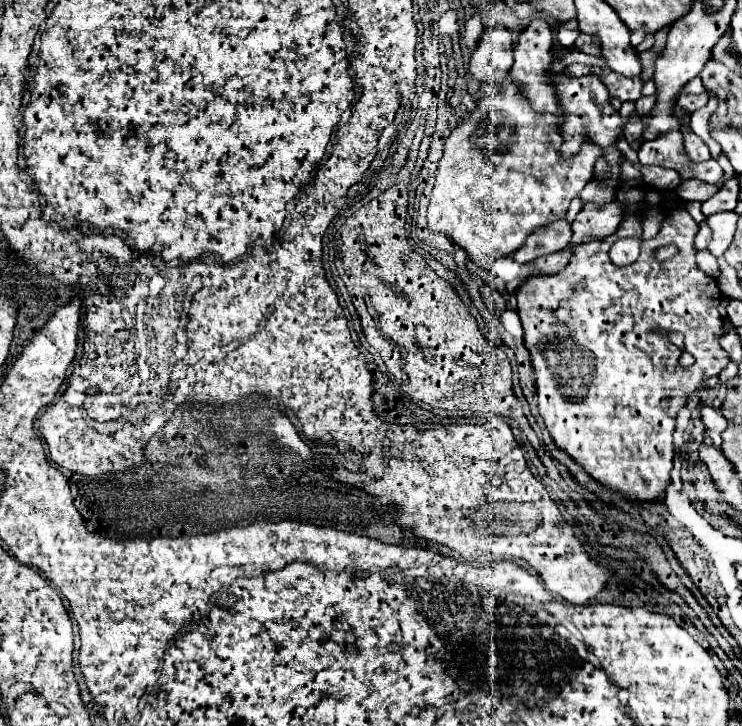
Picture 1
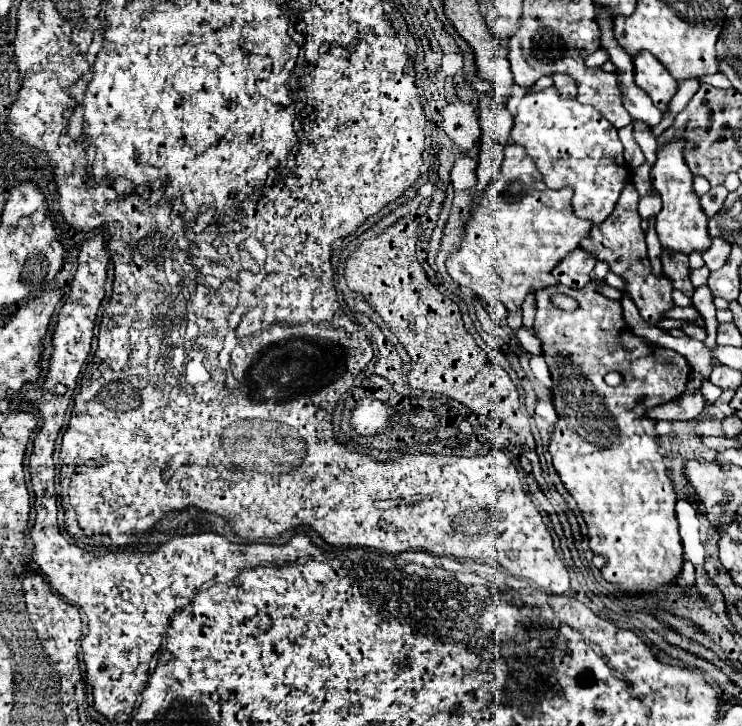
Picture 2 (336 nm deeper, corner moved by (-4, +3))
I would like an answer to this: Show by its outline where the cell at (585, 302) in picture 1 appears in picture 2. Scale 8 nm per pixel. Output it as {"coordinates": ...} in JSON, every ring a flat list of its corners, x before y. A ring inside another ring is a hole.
{"coordinates":[[592,280,580,290,556,284,536,292,538,310,534,330,542,342,542,354,552,376,552,400,558,412,558,422,552,432,548,452,556,472,560,474,560,480,578,502,578,508,588,524,592,552,596,556,606,556,606,564,600,568,602,576,608,582,624,586,626,592,650,592,652,588,676,578,684,562,684,552,676,520,676,492,672,488,664,456,658,452,660,444,656,434,656,420,648,418,646,412,648,408,670,402,672,398,684,394,692,368,682,354,650,346,640,336,636,336,624,320,620,302,600,294,596,284,598,282],[554,292,576,298,580,308,576,312,562,312,554,308,550,304,550,296],[612,370,624,376,624,384,618,388,610,388,604,382,604,376],[642,396,646,398,644,408,642,404,636,404,636,400]]}

